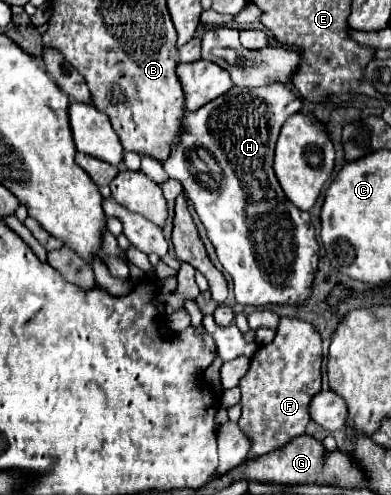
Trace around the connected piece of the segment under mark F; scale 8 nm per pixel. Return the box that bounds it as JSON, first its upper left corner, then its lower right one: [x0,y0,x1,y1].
[240,317,322,459]

